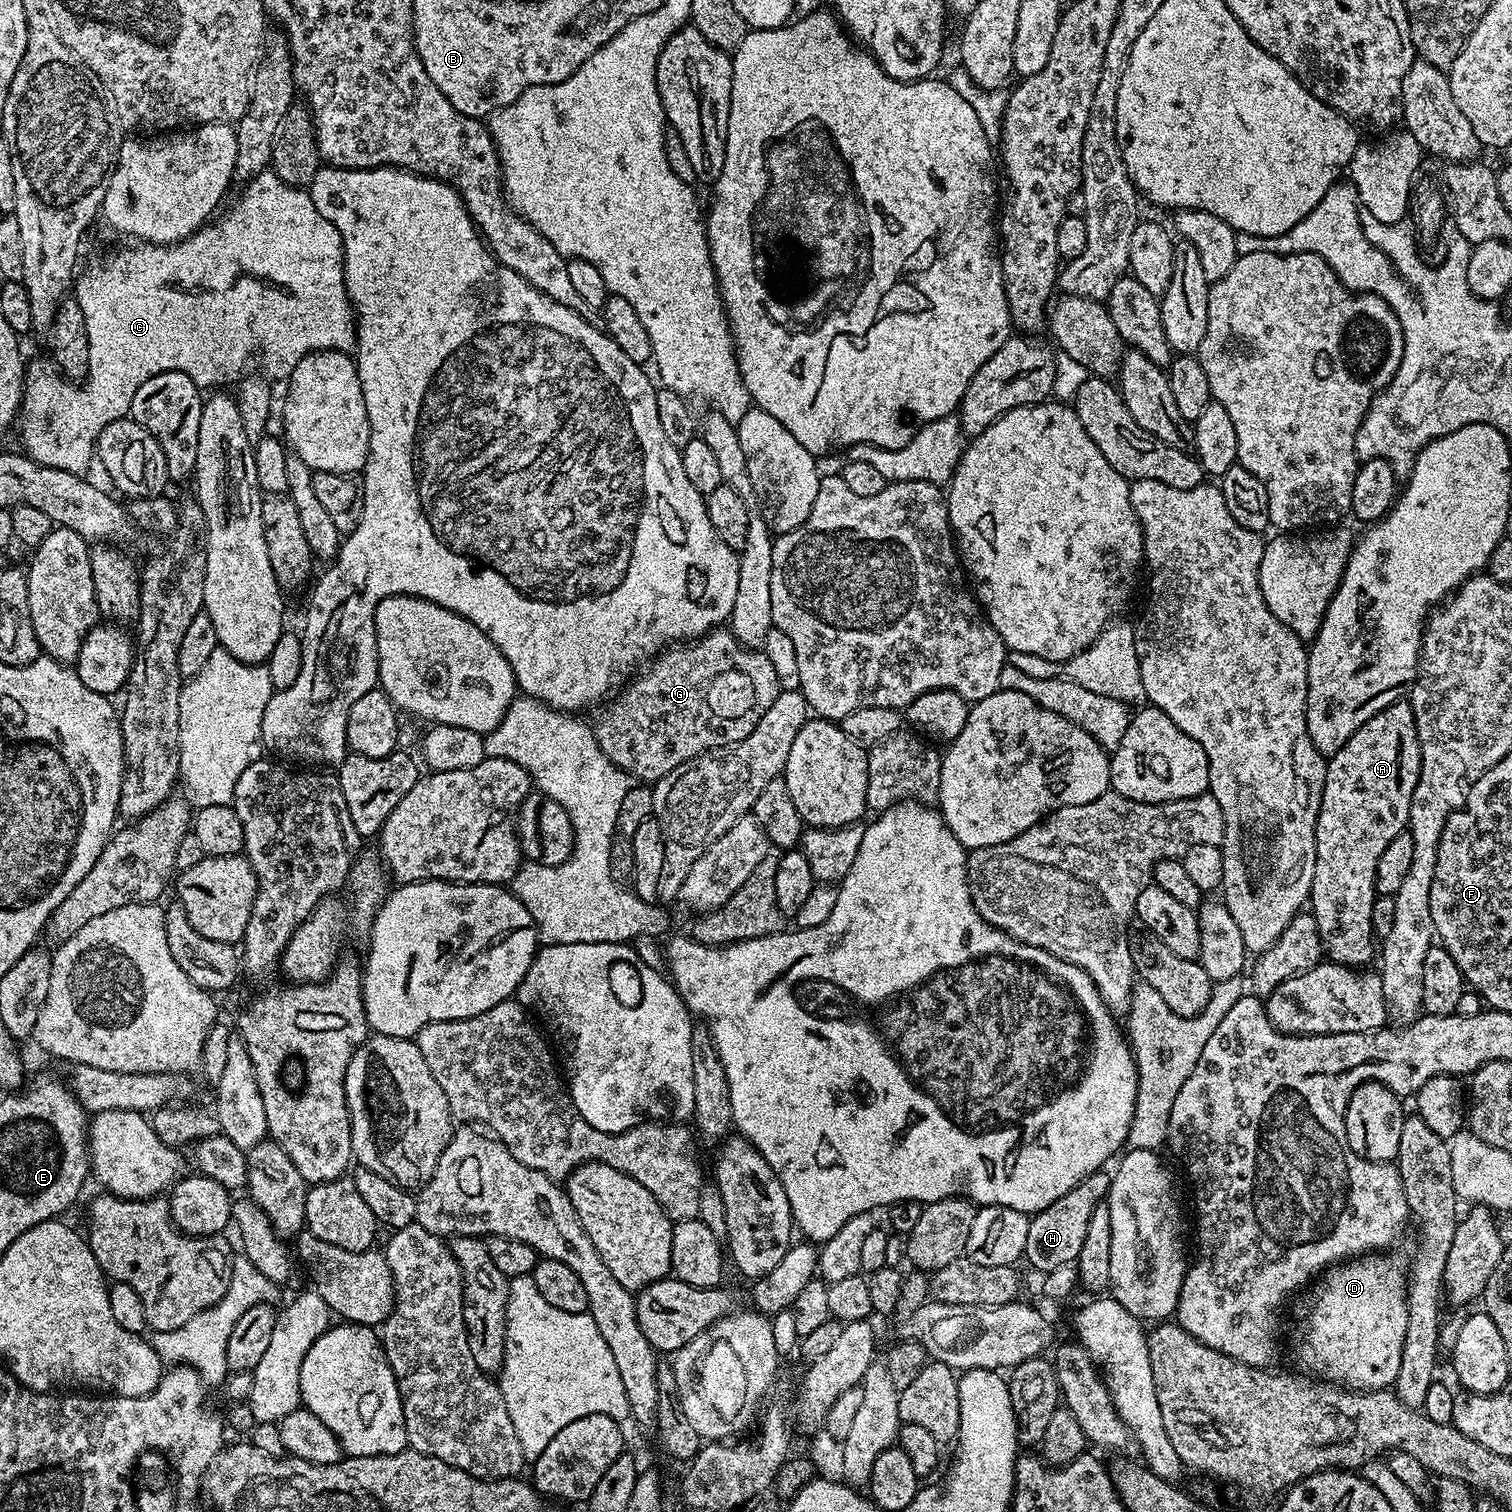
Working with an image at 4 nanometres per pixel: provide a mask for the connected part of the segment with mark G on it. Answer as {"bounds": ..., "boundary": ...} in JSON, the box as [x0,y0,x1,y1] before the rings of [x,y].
{"bounds":[596,626,780,782],"boundary":[[[717,626],[698,640],[665,647],[643,671],[633,675],[615,693],[616,701],[609,706],[608,712],[597,714],[596,741],[602,754],[606,754],[614,766],[637,781],[655,782],[682,766],[682,762],[690,762],[690,758],[709,752],[711,748],[742,742],[742,738],[758,726],[762,714],[774,706],[774,698],[780,692],[770,658],[766,658],[762,650],[744,647],[727,627]]]}

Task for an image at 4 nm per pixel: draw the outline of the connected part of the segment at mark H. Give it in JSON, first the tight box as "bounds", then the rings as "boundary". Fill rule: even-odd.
{"bounds":[1023,1171,1112,1274],"boundary":[[[1107,1171],[1091,1172],[1086,1178],[1082,1178],[1082,1182],[1078,1182],[1078,1186],[1062,1194],[1058,1202],[1050,1202],[1050,1206],[1035,1213],[1028,1222],[1023,1259],[1029,1260],[1040,1274],[1047,1274],[1055,1267],[1067,1263],[1075,1265],[1078,1250],[1082,1250],[1082,1242],[1090,1226],[1090,1213],[1094,1211],[1094,1206],[1105,1203],[1111,1185],[1112,1177]]]}

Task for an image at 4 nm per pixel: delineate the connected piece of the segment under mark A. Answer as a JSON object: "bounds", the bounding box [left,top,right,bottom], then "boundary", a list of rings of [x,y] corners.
{"bounds":[1310,698,1420,970],"boundary":[[[1401,698],[1386,706],[1362,725],[1327,761],[1326,782],[1322,790],[1320,813],[1316,823],[1316,865],[1310,897],[1310,911],[1318,922],[1323,955],[1331,963],[1357,970],[1373,963],[1378,952],[1371,908],[1378,895],[1376,871],[1378,862],[1393,838],[1408,826],[1410,802],[1420,773],[1420,747],[1414,726],[1411,703]]]}

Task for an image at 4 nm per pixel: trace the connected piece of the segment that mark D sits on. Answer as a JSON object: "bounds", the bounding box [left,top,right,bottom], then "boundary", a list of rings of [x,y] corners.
{"bounds":[1296,1254,1408,1392],"boundary":[[[1365,1254],[1349,1258],[1319,1277],[1318,1283],[1311,1289],[1312,1305],[1304,1320],[1304,1333],[1296,1344],[1296,1356],[1304,1363],[1308,1371],[1305,1373],[1321,1381],[1362,1392],[1388,1390],[1395,1385],[1398,1366],[1402,1362],[1402,1342],[1406,1338],[1408,1274],[1388,1256]]]}

